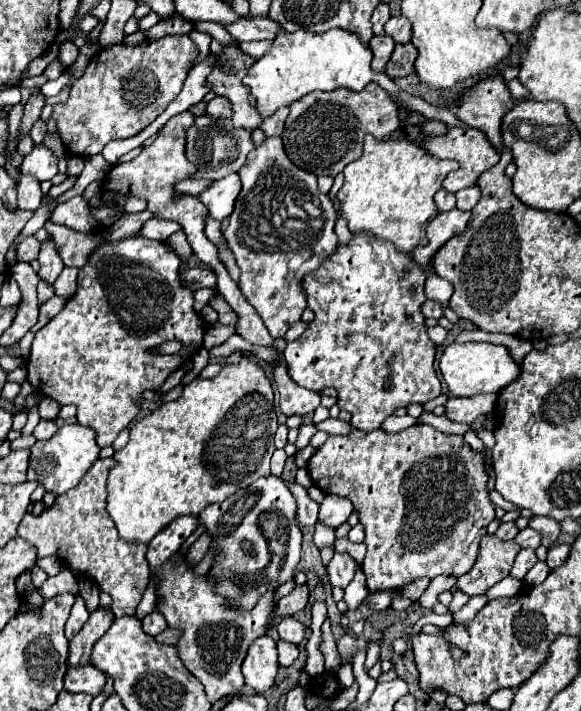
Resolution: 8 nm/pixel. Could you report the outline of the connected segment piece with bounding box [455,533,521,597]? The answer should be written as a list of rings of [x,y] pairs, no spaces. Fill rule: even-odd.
[[[485,535],[479,543],[479,555],[471,571],[461,575],[455,583],[459,591],[465,595],[483,595],[495,583],[505,579],[513,567],[521,547],[515,541],[501,541],[495,535]]]

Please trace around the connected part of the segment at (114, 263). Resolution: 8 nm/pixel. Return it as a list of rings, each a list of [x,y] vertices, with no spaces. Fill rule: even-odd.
[[[141,235],[101,243],[79,269],[77,283],[77,293],[67,301],[61,313],[35,333],[31,355],[27,359],[27,381],[35,391],[61,405],[77,405],[79,425],[91,427],[95,431],[97,445],[107,447],[139,413],[137,401],[141,399],[141,393],[159,387],[179,365],[189,361],[201,349],[205,321],[193,309],[193,293],[179,281],[177,255],[169,251],[165,243],[151,241]],[[171,339],[183,343],[179,353],[149,353]]]

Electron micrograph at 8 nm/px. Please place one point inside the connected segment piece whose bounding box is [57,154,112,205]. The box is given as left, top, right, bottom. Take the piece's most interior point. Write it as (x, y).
(96, 168)

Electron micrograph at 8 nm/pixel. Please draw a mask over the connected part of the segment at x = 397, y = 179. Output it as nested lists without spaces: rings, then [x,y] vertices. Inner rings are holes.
[[[365,135],[363,155],[343,169],[345,183],[337,193],[349,229],[353,233],[369,231],[407,253],[419,245],[427,245],[425,227],[439,213],[433,195],[441,189],[447,173],[457,167],[457,161],[437,159],[413,139],[399,137],[377,141],[373,135]]]

